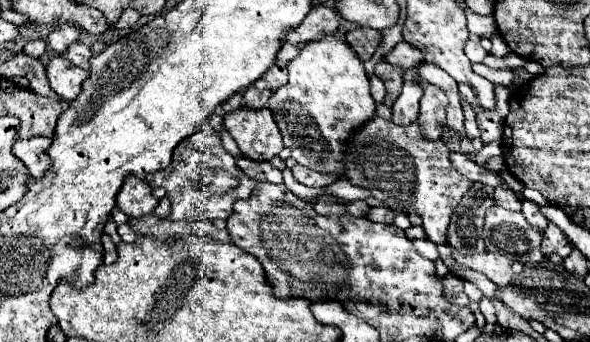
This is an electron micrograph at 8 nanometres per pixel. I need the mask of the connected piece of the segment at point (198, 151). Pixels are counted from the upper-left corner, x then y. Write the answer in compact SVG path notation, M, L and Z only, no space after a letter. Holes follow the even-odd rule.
M212 114L194 134L190 134L184 142L180 142L174 148L174 156L168 168L152 172L146 176L146 182L156 188L162 186L166 188L166 198L172 202L172 212L170 212L170 220L198 220L198 218L208 218L208 220L216 220L216 218L228 218L232 212L232 204L238 198L248 198L252 188L256 186L254 180L250 180L246 174L240 172L240 168L236 166L236 158L232 154L228 154L222 146L222 138L220 132L224 128L222 116ZM202 170L224 170L230 176L238 178L238 186L228 190L226 194L216 194L212 190L202 190L200 186L200 172Z

